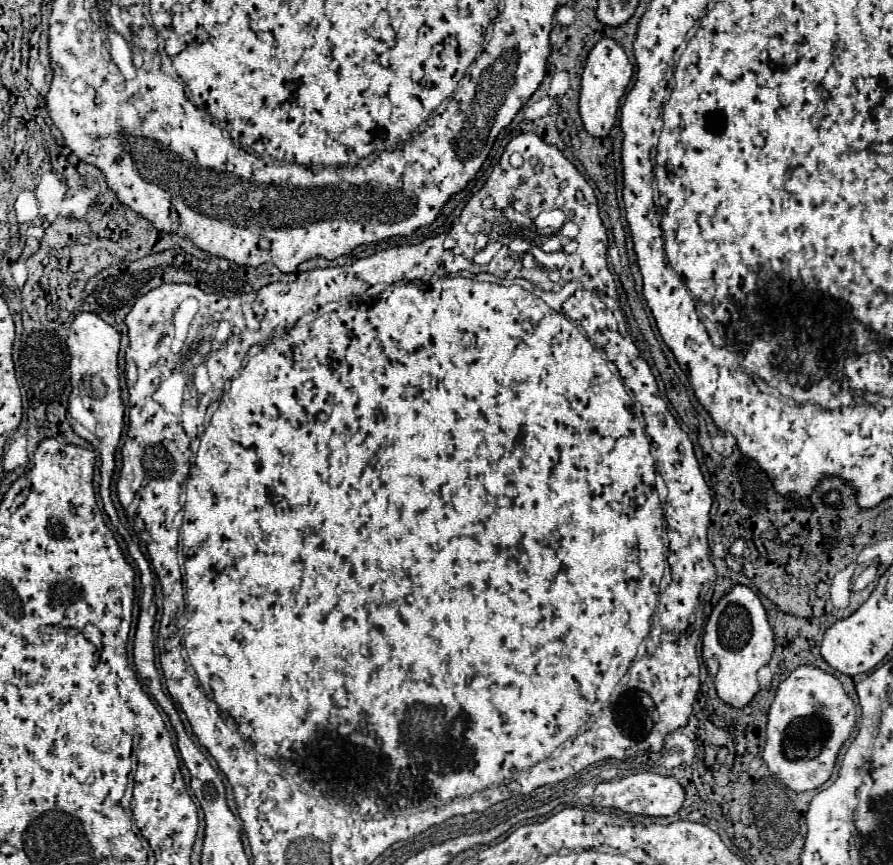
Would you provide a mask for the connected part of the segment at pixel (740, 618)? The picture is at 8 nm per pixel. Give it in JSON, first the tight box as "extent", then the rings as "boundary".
{"extent":[702,585,774,709],"boundary":[[[734,585],[734,589],[726,593],[712,609],[702,639],[702,657],[710,659],[712,655],[716,655],[720,661],[718,675],[714,677],[718,697],[736,709],[748,705],[760,689],[756,681],[756,671],[770,661],[772,651],[774,633],[768,623],[764,605],[750,587]]]}

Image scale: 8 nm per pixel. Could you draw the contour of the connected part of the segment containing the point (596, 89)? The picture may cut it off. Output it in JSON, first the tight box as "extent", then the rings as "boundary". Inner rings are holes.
{"extent":[580,39,634,137],"boundary":[[[600,39],[592,51],[588,53],[586,67],[582,73],[582,87],[580,87],[580,117],[584,121],[586,131],[592,137],[606,137],[614,125],[616,111],[620,105],[620,97],[626,93],[626,87],[632,79],[634,67],[628,61],[628,55],[614,39]]]}

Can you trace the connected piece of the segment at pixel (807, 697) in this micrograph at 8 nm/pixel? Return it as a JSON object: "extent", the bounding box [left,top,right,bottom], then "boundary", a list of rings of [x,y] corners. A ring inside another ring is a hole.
{"extent":[764,665,856,791],"boundary":[[[802,665],[780,683],[778,693],[770,705],[764,761],[768,769],[792,791],[818,789],[830,779],[836,755],[842,743],[850,737],[854,725],[856,707],[844,693],[842,683],[834,675],[828,675],[816,667]],[[808,749],[818,749],[818,755],[810,757]]]}

